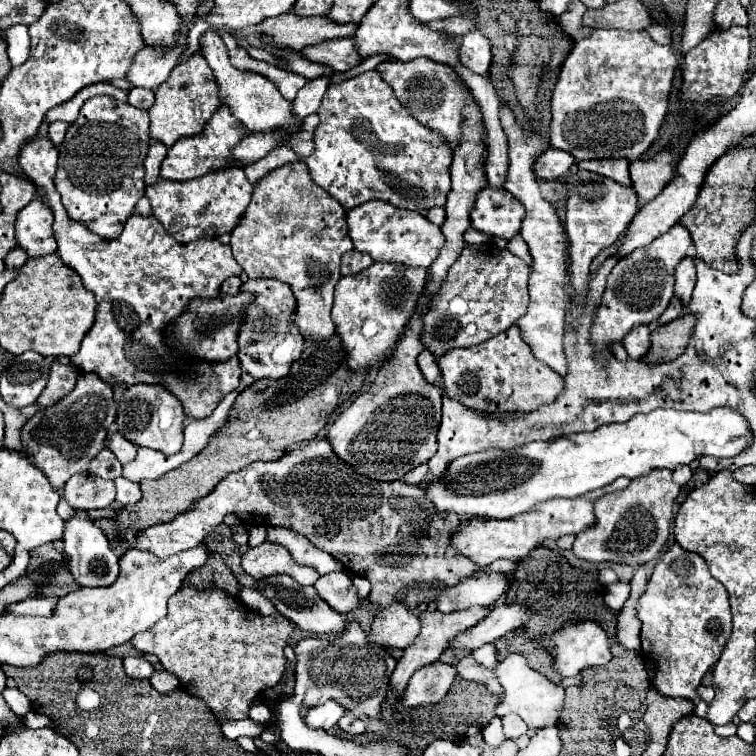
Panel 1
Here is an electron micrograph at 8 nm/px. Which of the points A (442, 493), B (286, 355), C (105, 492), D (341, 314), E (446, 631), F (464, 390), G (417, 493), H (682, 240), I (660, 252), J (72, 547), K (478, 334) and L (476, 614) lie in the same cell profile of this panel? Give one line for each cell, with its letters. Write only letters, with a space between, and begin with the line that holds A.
A
B
C
D
E L
F
G
H I
J
K

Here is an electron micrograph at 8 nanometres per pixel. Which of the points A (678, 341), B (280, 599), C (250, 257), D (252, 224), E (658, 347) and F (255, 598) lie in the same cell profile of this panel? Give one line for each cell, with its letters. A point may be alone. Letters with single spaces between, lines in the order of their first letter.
A E
B
C D
F

